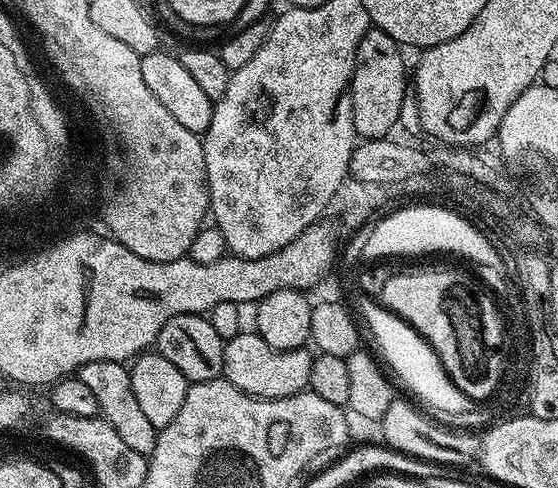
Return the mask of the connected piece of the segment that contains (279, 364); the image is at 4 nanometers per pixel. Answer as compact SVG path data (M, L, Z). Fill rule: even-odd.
M244 330L237 337L223 344L222 378L230 381L237 389L258 399L284 399L308 390L312 352L307 349L298 351L278 351L273 345L265 345L263 338L254 330Z

